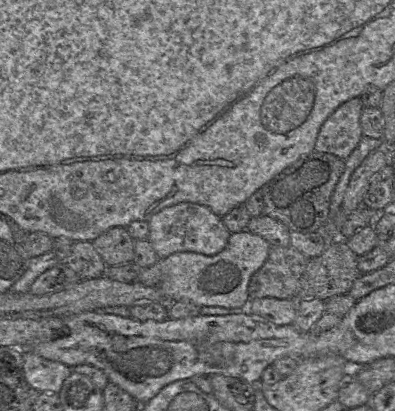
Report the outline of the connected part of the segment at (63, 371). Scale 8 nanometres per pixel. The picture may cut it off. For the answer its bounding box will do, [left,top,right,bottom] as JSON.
[21,349,72,394]

